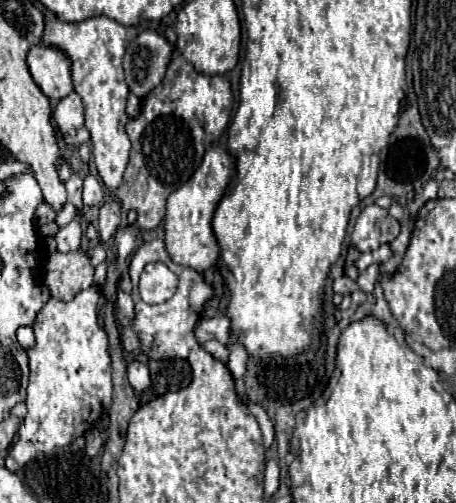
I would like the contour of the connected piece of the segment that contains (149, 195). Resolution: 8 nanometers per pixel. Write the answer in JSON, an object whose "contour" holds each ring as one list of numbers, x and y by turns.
{"contour":[[173,48,173,58,163,82,141,100,141,114,127,122,131,154,117,196,127,208,137,210,137,224,141,228,151,230,161,222,167,196,191,178,205,150,227,128,231,108,233,94,229,80,221,74,207,76,197,72,181,52]]}

